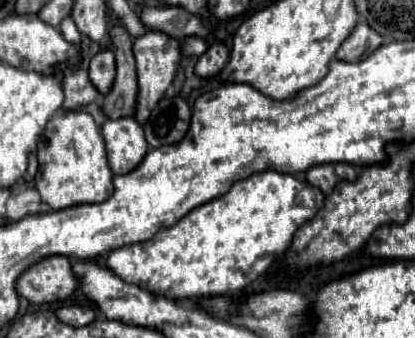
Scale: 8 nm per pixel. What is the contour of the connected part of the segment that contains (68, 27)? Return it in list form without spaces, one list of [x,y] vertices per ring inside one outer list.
[[[70,16],[62,20],[60,28],[62,28],[62,36],[64,36],[64,38],[66,38],[70,44],[80,46],[80,42],[82,42],[82,34],[78,32],[78,28],[76,28],[76,24],[72,22],[72,18],[70,18]]]

